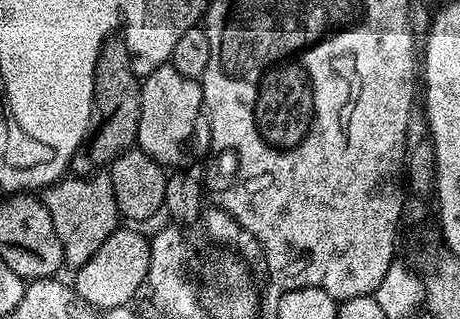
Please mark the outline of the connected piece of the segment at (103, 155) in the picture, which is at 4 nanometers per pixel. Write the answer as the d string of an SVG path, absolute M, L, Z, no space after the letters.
M110 38L101 47L95 66L95 94L93 95L95 127L92 129L87 147L73 155L72 175L91 176L108 169L114 160L136 145L140 105L141 80L133 73L131 57L125 41L121 38Z

